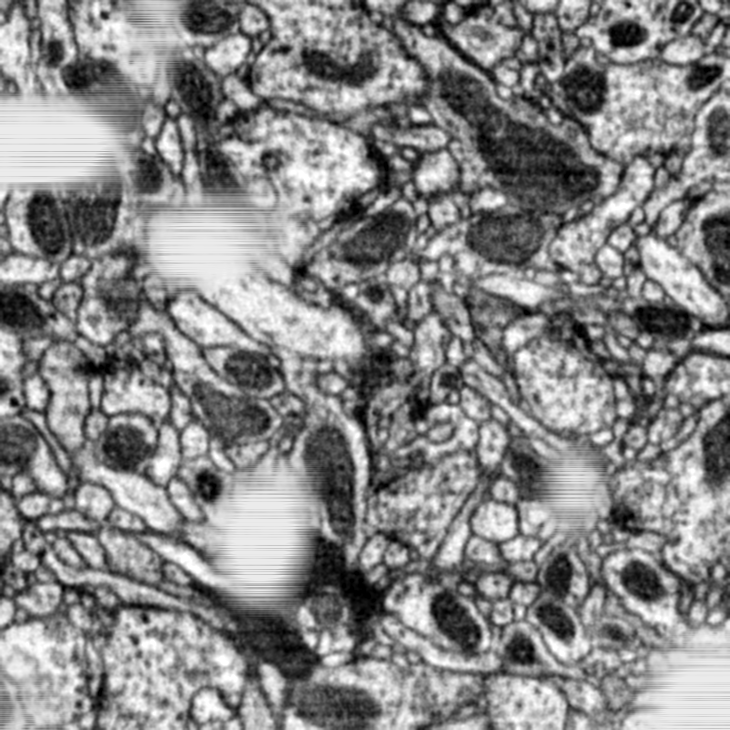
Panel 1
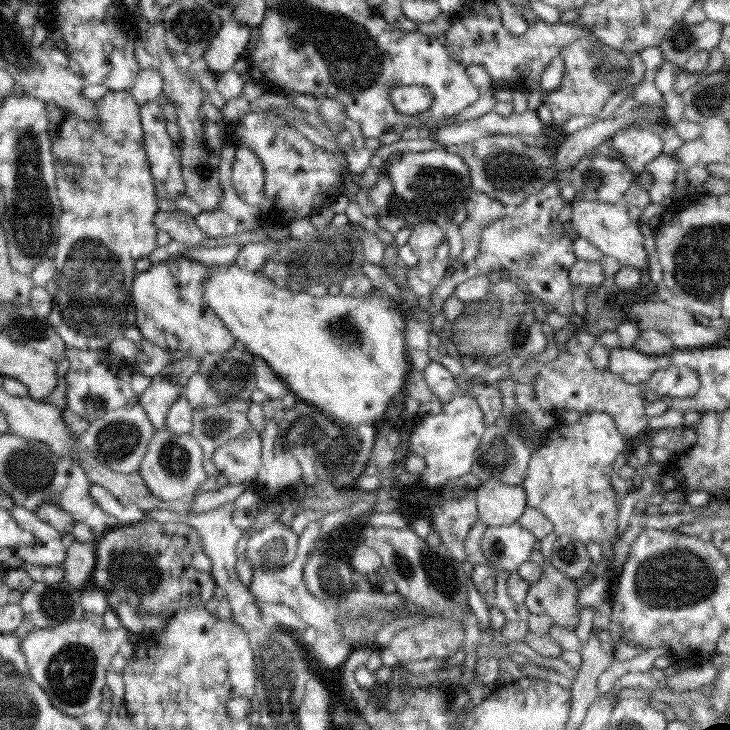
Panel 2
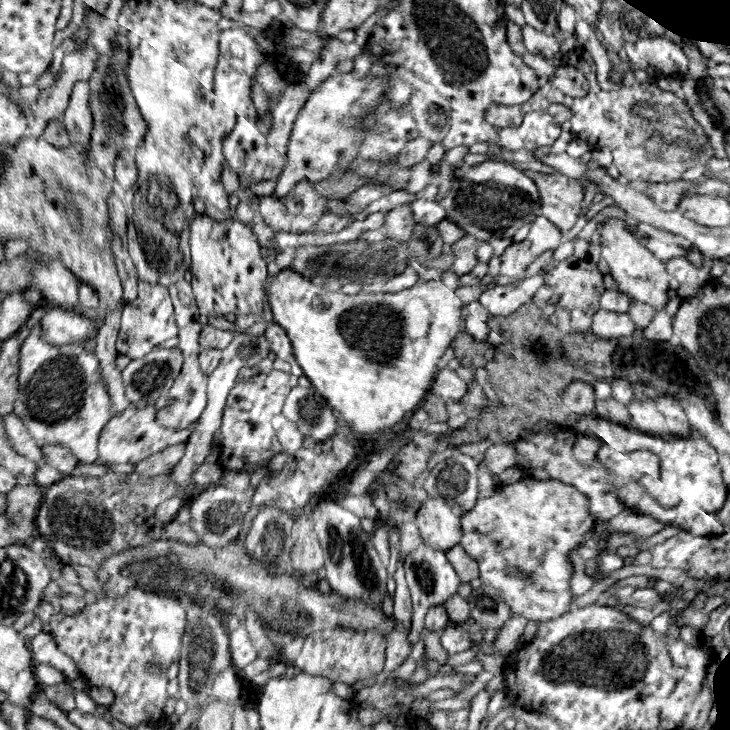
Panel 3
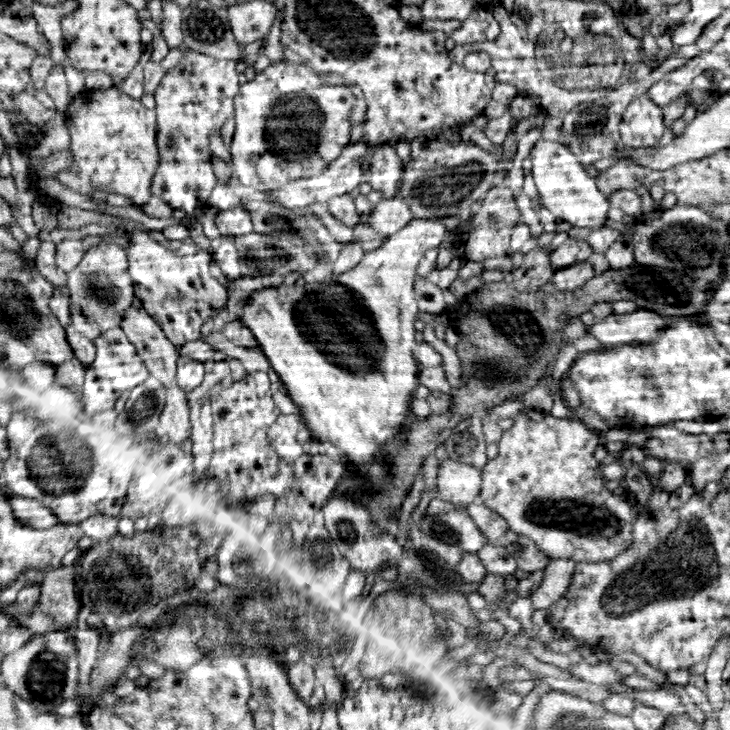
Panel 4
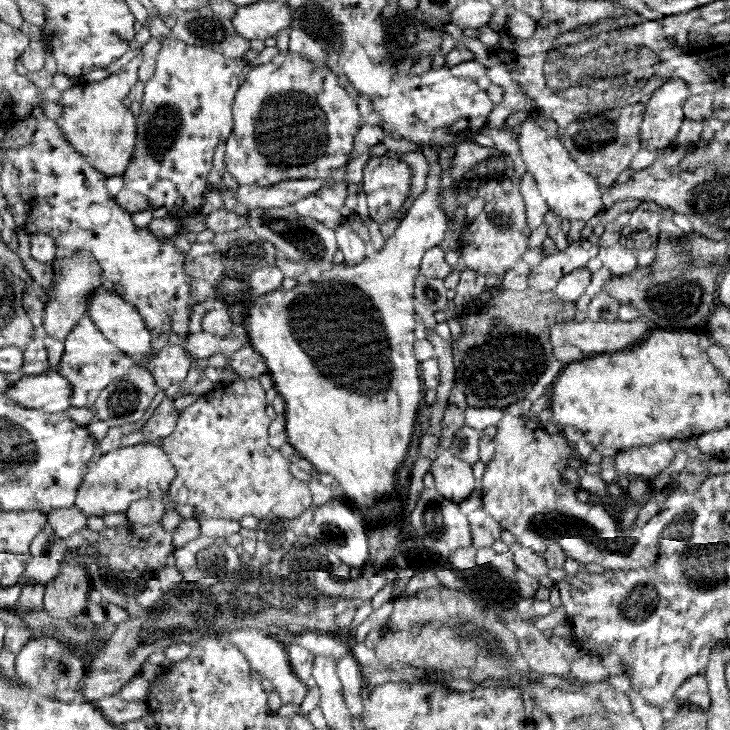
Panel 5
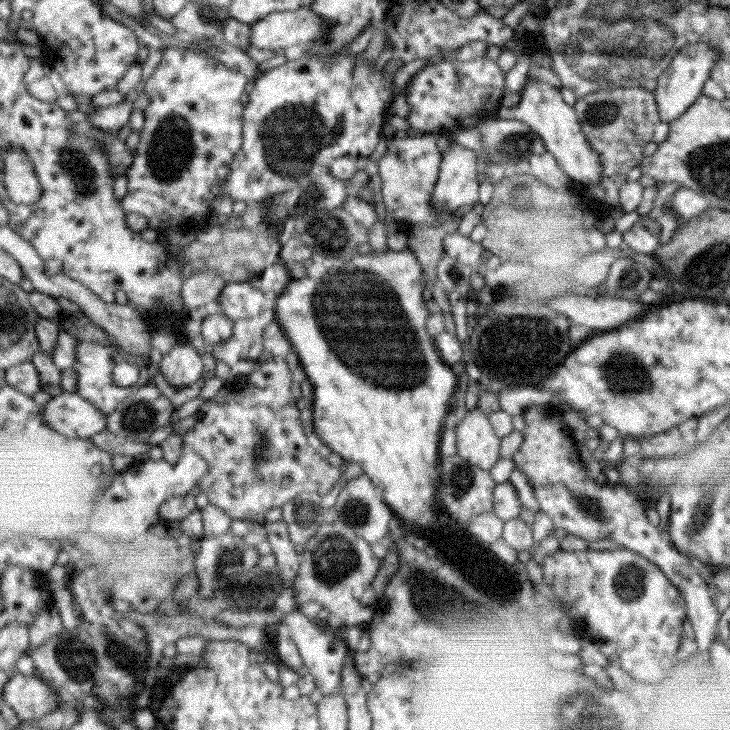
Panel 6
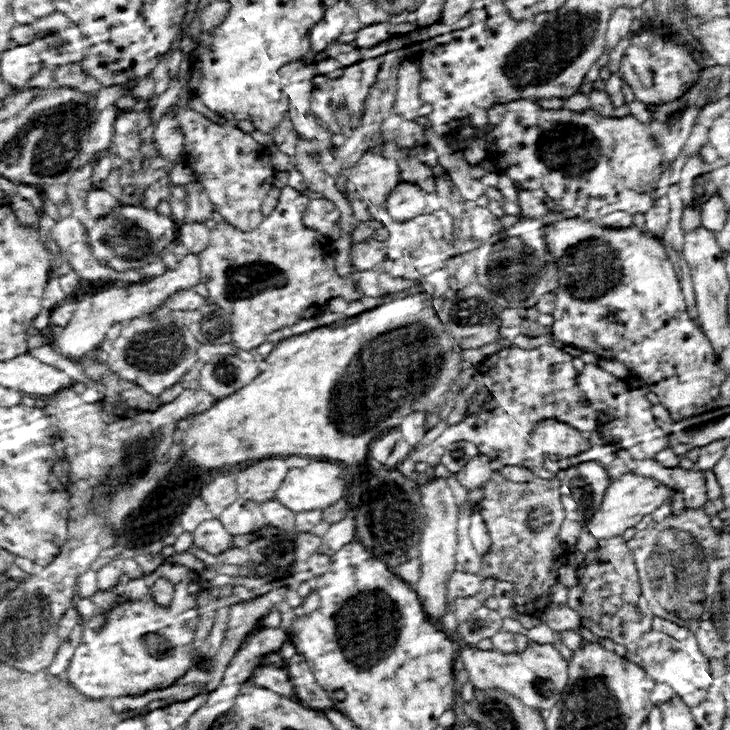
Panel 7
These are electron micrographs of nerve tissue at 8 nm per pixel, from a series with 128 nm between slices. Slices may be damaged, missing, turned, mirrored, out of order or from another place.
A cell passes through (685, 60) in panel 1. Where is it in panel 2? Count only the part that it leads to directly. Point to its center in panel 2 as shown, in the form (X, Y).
(684, 40)

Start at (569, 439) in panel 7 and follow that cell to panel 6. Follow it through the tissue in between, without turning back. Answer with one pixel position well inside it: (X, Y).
(458, 186)

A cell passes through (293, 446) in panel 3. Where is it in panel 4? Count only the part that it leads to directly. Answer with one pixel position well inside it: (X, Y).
(283, 437)

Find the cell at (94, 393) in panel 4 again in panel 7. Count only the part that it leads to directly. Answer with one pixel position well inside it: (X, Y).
(351, 90)

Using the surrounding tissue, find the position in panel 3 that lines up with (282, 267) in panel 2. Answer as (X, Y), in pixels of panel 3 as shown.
(329, 267)

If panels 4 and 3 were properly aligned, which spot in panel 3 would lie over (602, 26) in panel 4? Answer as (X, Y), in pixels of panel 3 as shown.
(692, 117)

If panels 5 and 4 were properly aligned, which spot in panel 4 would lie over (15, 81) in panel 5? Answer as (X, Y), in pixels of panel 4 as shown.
(31, 91)

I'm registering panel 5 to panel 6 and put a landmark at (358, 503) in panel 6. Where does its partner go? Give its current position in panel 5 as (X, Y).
(329, 516)

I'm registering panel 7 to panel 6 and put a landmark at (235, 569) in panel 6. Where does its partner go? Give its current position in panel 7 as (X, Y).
(145, 259)

